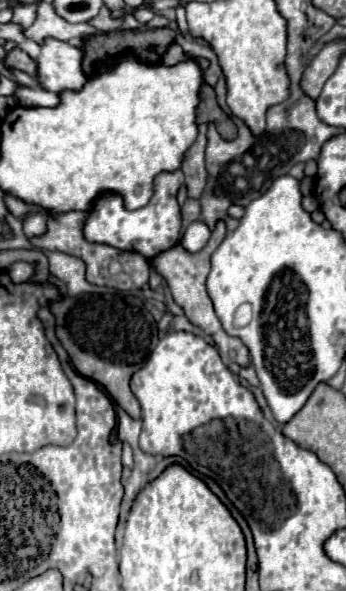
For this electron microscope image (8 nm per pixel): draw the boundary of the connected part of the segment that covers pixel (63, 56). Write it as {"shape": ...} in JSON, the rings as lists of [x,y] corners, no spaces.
{"shape":[[[46,38],[40,48],[40,56],[36,58],[40,86],[50,92],[80,90],[86,82],[86,74],[80,68],[82,50],[54,38]]]}

